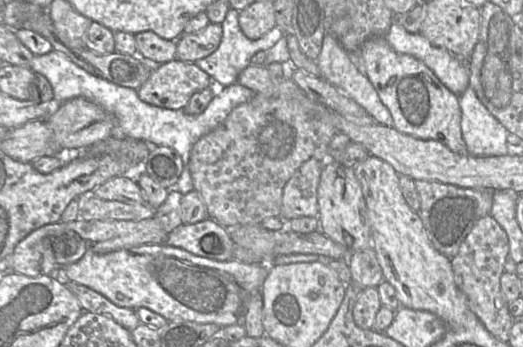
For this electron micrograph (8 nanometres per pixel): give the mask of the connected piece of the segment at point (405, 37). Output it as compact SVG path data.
M396 19L384 37L396 52L423 62L455 95L460 96L470 86L469 68L465 60L432 45L420 33L407 32Z

